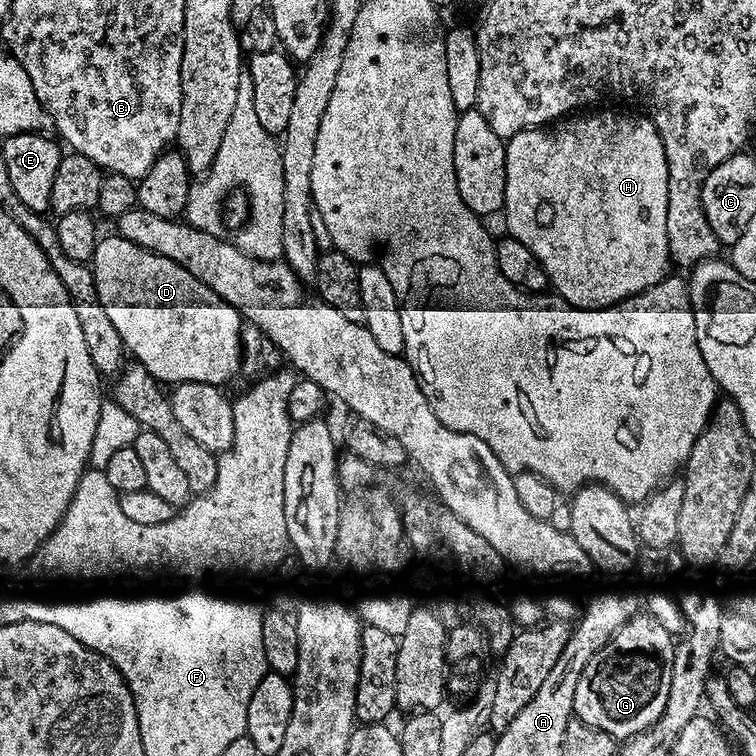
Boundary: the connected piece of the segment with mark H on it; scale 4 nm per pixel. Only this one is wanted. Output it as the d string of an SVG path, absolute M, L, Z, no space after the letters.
M592 110L587 114L572 114L567 118L561 118L547 126L539 128L527 128L518 134L507 137L504 149L506 150L506 198L504 199L504 207L502 209L502 217L508 223L506 229L507 235L513 236L518 242L522 242L522 246L526 246L526 250L530 250L530 254L534 254L534 258L538 258L538 262L546 270L548 275L548 283L554 289L555 295L559 296L566 304L572 304L576 308L605 308L611 304L622 302L626 298L636 296L642 290L646 290L650 286L654 286L658 282L662 282L664 277L670 272L670 257L668 254L668 239L666 238L666 198L668 197L668 163L666 162L666 150L662 146L662 138L658 134L658 130L651 122L651 119L640 116L623 116L620 112L596 112L600 110Z

